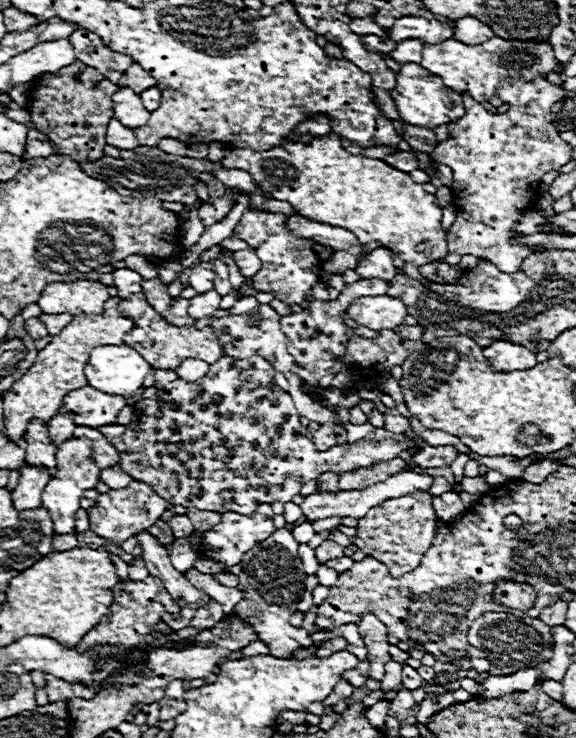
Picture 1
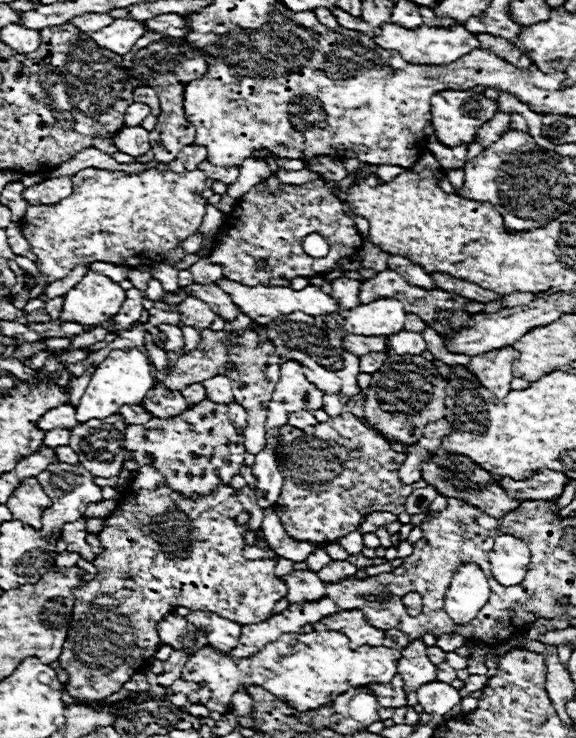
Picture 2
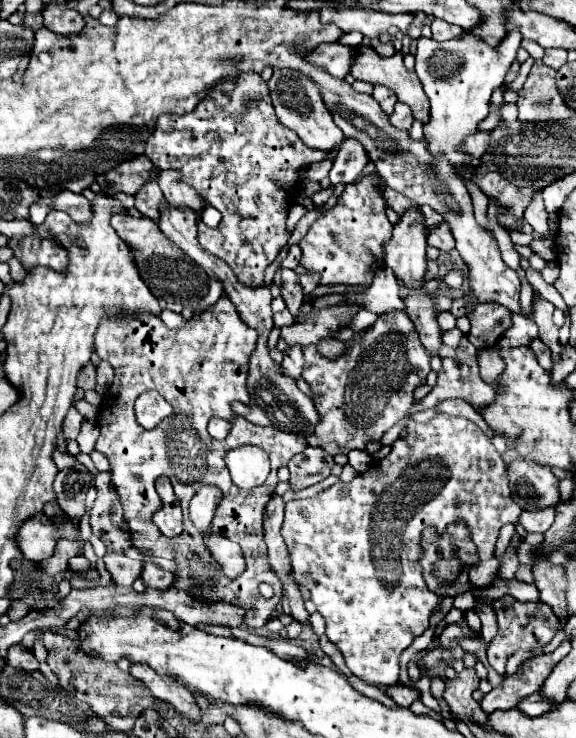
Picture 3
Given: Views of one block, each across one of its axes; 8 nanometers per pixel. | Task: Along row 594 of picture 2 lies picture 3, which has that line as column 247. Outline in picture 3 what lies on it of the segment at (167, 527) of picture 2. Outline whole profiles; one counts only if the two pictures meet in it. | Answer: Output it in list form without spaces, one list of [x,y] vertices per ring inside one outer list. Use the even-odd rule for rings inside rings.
[[[256,72],[240,74],[236,80],[218,82],[186,116],[162,114],[156,120],[156,132],[152,132],[146,142],[144,154],[158,168],[176,168],[182,172],[182,180],[192,186],[204,202],[222,212],[222,220],[216,228],[208,228],[202,220],[198,220],[200,244],[204,250],[224,260],[242,284],[254,288],[264,286],[266,266],[276,260],[276,254],[290,240],[290,234],[286,232],[286,216],[290,208],[290,194],[296,194],[294,186],[298,186],[300,172],[308,164],[328,156],[304,146],[296,132],[280,126],[268,98],[266,82]]]

